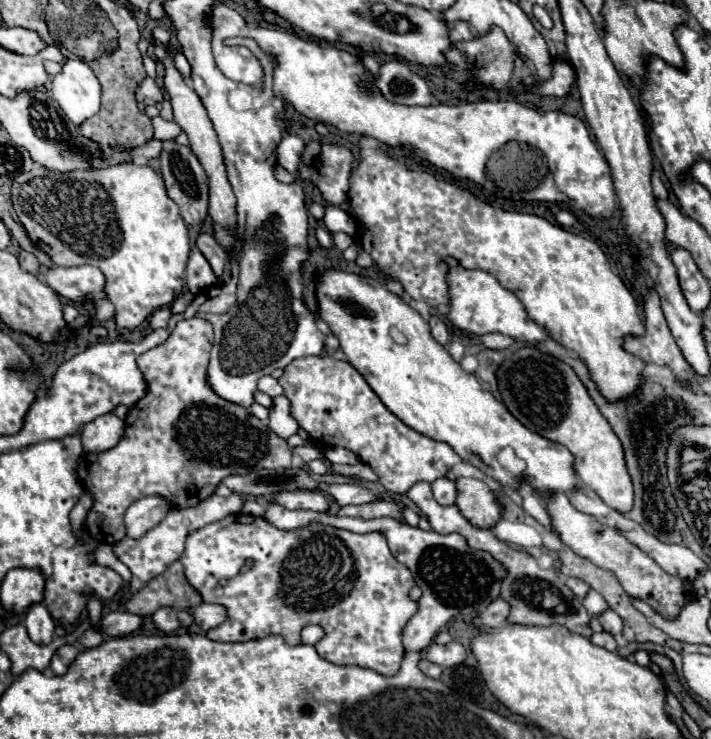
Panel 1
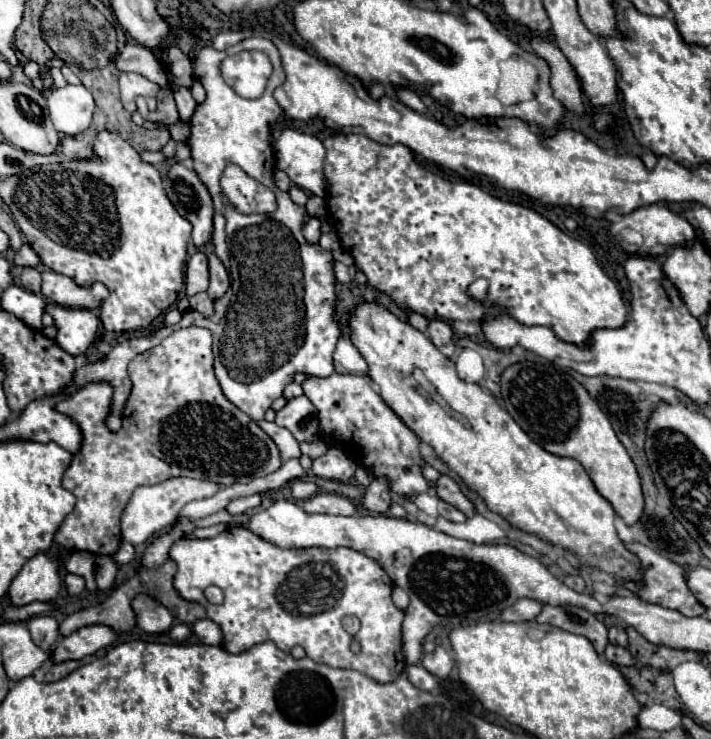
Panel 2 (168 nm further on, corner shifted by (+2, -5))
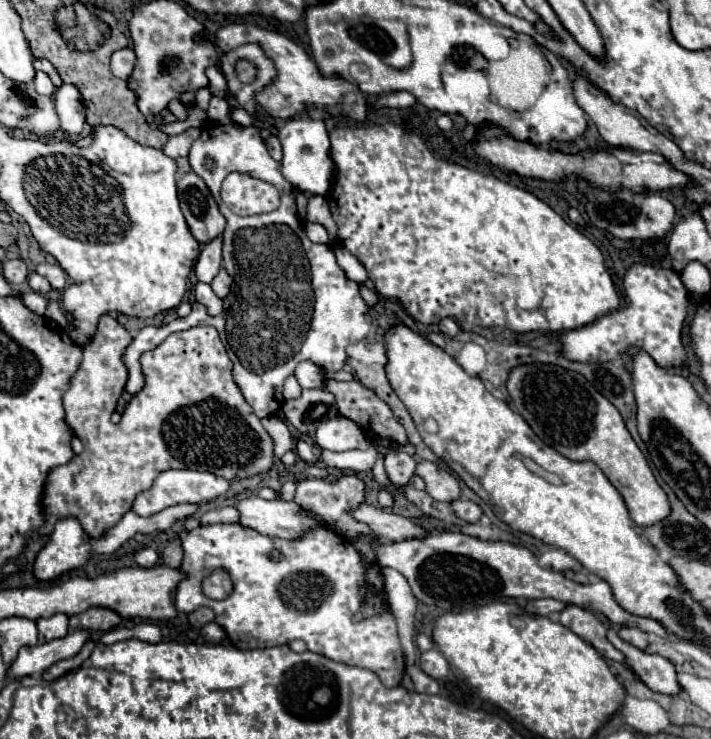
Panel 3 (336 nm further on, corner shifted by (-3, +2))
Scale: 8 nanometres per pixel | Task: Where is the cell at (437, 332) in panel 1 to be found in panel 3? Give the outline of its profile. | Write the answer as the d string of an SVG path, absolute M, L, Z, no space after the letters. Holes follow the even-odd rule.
M445 317L445 319L441 319L441 321L439 321L439 331L441 331L445 337L455 337L461 329L459 329L459 325L457 325L457 321L455 321L455 319Z

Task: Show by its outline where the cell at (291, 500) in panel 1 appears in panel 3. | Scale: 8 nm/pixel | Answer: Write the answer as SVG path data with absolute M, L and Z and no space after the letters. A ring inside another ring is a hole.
M369 503L359 505L359 509L353 511L355 519L367 523L379 537L391 541L391 543L401 543L409 539L423 539L427 537L427 529L413 523L411 519L399 517L391 511L385 509L375 509Z

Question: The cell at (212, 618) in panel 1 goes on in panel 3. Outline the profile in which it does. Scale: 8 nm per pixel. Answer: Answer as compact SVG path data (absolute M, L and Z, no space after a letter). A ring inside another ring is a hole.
M207 623L203 629L201 629L201 635L203 635L203 639L205 641L209 641L209 643L221 643L223 639L225 639L225 633L223 633L223 629L217 625L217 623Z

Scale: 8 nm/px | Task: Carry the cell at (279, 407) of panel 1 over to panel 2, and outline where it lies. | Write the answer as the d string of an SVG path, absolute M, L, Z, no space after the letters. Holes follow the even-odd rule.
M306 396L292 398L280 412L276 412L276 424L288 428L298 442L318 440L318 418Z

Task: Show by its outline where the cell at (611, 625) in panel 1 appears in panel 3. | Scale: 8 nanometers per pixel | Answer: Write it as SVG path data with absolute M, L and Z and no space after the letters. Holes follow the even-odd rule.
M623 627L623 629L619 631L619 637L621 637L623 641L631 643L631 645L633 645L633 647L637 647L637 649L645 649L645 647L649 645L649 635L647 635L647 633L643 633L641 629Z

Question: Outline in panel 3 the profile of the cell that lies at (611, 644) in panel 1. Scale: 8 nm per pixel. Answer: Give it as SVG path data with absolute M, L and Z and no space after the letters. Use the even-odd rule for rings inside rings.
M613 629L607 631L607 639L619 651L625 653L627 663L635 669L635 673L651 691L665 693L665 695L677 695L681 691L675 665L669 659L659 655L649 655L641 649L635 649L633 645L627 645L623 639L619 639L619 635Z

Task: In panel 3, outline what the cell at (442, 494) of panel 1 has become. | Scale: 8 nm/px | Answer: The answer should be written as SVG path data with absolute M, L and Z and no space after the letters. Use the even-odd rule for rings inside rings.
M453 501L451 505L453 505L453 511L457 513L457 517L467 521L467 523L477 523L483 515L481 507L473 501Z

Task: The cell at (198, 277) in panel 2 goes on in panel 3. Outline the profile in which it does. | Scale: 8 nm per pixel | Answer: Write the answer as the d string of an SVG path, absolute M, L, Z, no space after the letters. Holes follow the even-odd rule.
M217 237L215 241L207 243L203 249L201 249L201 255L197 259L197 265L195 265L195 275L199 281L203 283L211 283L213 277L219 273L221 269L221 263L223 263L223 257L221 257L221 237Z

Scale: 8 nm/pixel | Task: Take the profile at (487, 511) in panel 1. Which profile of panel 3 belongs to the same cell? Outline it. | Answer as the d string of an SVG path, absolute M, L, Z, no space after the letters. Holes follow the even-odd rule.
M419 461L415 473L425 481L427 493L437 501L455 501L461 493L459 481L431 461Z

